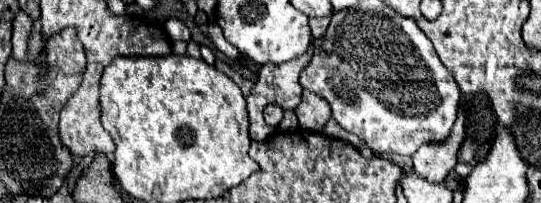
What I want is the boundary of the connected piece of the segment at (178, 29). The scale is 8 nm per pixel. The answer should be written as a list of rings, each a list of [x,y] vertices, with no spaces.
[[[167,19],[165,29],[167,29],[167,33],[169,33],[169,37],[171,37],[173,41],[177,41],[177,39],[181,39],[181,41],[189,41],[189,39],[191,39],[189,29],[187,29],[179,19]]]

